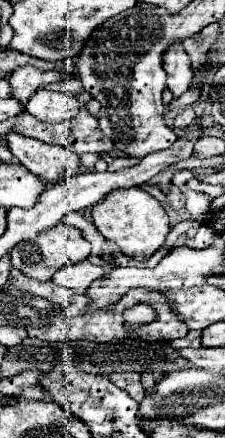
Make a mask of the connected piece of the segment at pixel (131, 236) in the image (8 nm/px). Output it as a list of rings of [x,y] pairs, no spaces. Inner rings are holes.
[[[142,188],[112,190],[112,194],[104,198],[104,202],[92,206],[92,222],[106,240],[112,240],[122,250],[122,254],[142,262],[146,262],[164,244],[166,234],[170,232],[166,210]]]

